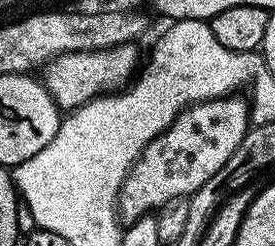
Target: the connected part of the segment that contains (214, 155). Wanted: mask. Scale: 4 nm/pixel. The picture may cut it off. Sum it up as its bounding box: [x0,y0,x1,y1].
[117,94,251,222]

